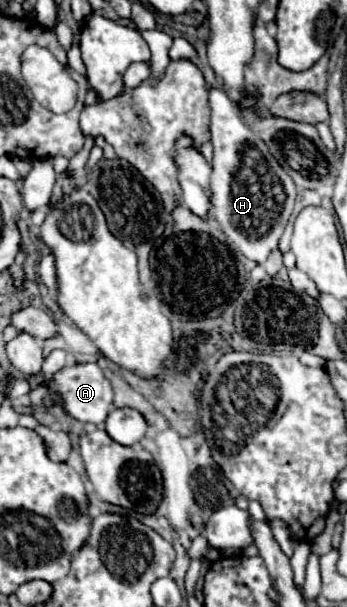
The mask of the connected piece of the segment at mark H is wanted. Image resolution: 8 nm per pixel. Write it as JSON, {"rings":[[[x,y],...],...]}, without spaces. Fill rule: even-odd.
{"rings":[[[209,89],[211,107],[211,179],[209,219],[217,221],[221,231],[237,245],[237,249],[257,263],[263,263],[267,255],[277,247],[279,237],[293,213],[293,201],[297,195],[293,179],[281,169],[271,157],[263,139],[259,139],[239,117],[235,103],[225,95],[223,89]]]}

